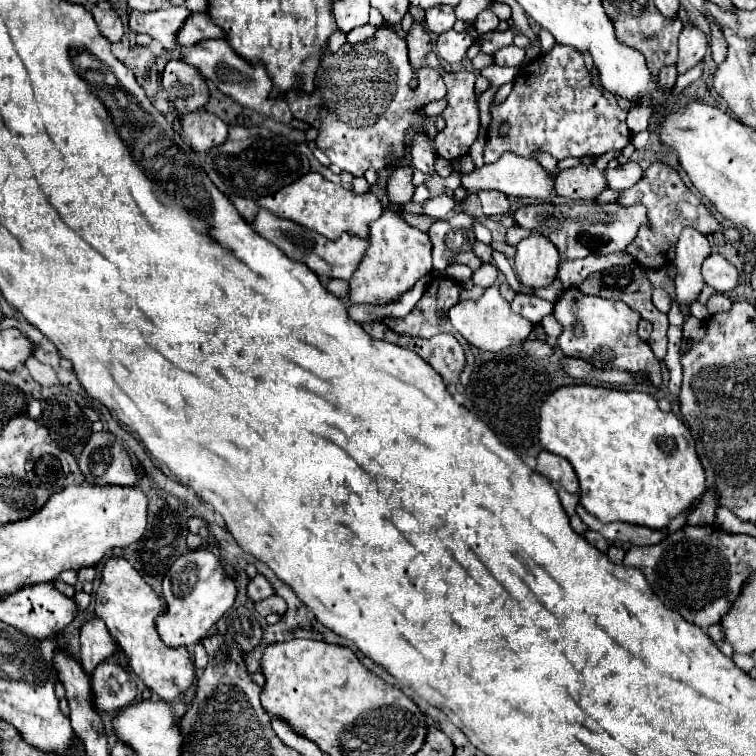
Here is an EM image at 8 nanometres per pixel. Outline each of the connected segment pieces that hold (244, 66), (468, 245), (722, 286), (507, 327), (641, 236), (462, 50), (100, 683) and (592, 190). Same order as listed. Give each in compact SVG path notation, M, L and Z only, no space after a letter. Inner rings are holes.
M216 38L216 40L202 40L202 44L194 44L194 48L190 48L190 52L184 58L186 64L192 64L200 70L200 74L208 80L212 80L220 92L224 92L226 96L230 96L232 100L240 102L242 106L248 106L256 112L266 114L268 118L280 120L280 122L292 122L292 112L286 104L286 100L276 98L270 100L268 94L272 90L272 80L268 78L266 70L262 64L258 66L250 66L248 62L244 62L242 58L238 58L238 54L230 48L230 44L224 38Z
M458 212L448 220L438 220L430 226L428 236L432 240L432 260L436 270L444 270L450 264L450 258L460 252L472 252L472 244L476 242L472 234L474 218Z
M710 254L702 264L704 284L712 286L716 292L728 292L738 284L738 270L720 254Z
M496 286L486 288L484 296L478 300L460 300L456 306L448 310L448 320L472 348L478 348L482 352L500 352L508 346L522 344L532 332L532 322L522 318L520 314L514 314Z
M662 162L650 164L650 168L642 174L642 180L638 184L634 184L634 188L622 192L620 204L628 206L628 204L636 204L636 202L640 202L648 208L648 224L638 230L634 242L626 250L636 258L638 264L642 264L646 268L664 268L664 266L672 264L676 240L678 240L682 228L694 226L702 234L712 234L720 228L714 214L690 192L690 188L682 182L680 174L672 166L662 164ZM678 204L690 204L696 210L680 210Z
M448 30L444 34L438 36L436 42L436 52L442 60L446 62L460 62L466 56L466 50L472 46L474 38L470 32L456 32L456 30Z
M120 652L120 660L108 658L92 674L94 702L98 710L118 710L136 698L136 682L128 668L128 658Z
M592 164L566 168L556 176L554 182L554 192L570 200L592 200L606 188L604 174Z

